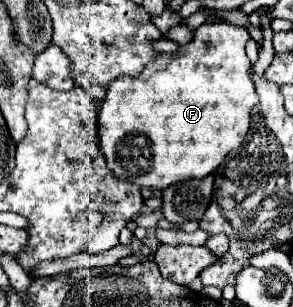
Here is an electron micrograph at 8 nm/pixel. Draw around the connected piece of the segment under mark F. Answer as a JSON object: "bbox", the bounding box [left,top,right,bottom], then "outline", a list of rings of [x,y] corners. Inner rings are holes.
{"bbox":[98,21,258,189],"outline":[[[216,21],[216,23],[204,23],[194,31],[194,37],[190,43],[178,47],[176,53],[156,53],[154,59],[146,65],[146,69],[138,75],[138,77],[130,77],[130,75],[122,75],[118,79],[114,79],[108,87],[108,93],[102,101],[100,113],[98,113],[98,137],[100,137],[100,151],[106,155],[106,161],[110,165],[110,169],[120,177],[126,179],[130,183],[138,183],[140,187],[148,187],[148,189],[166,189],[172,183],[184,181],[184,179],[194,179],[194,177],[206,177],[210,173],[216,171],[216,167],[224,161],[224,157],[228,155],[228,151],[236,149],[242,145],[248,129],[250,129],[250,119],[252,119],[252,109],[258,103],[258,95],[254,89],[254,83],[250,79],[250,59],[246,55],[246,43],[250,41],[250,33],[246,27],[238,27],[238,25],[230,25],[226,21]]]}

